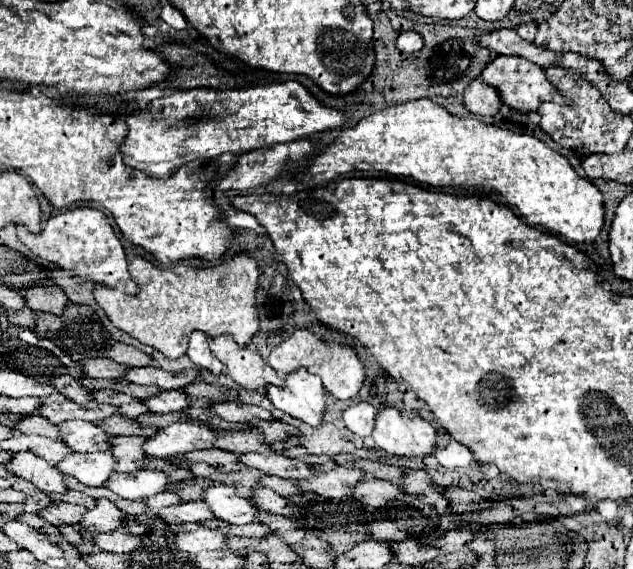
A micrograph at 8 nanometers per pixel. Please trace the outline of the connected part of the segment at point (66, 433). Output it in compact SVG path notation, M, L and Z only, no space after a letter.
M71 420L61 424L61 440L75 452L109 452L111 438L99 424Z

